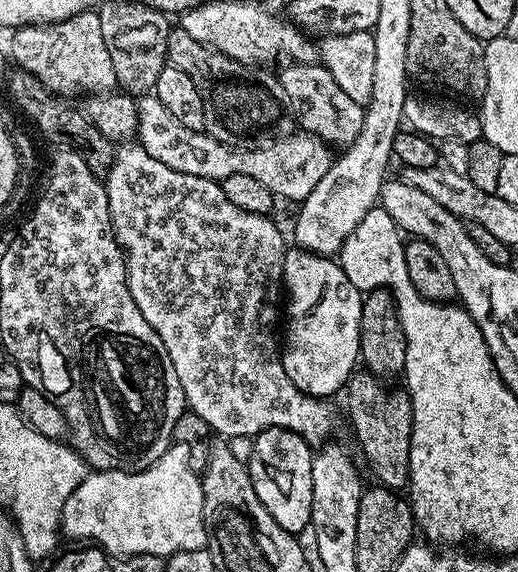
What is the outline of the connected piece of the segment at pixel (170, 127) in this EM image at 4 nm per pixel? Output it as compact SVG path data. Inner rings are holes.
M154 95L140 96L136 102L138 113L137 141L151 157L179 173L205 177L222 182L231 175L249 175L265 185L273 195L303 201L322 177L330 170L334 154L330 146L316 135L297 131L275 139L263 147L243 149L241 145L217 141L206 131L186 128Z

